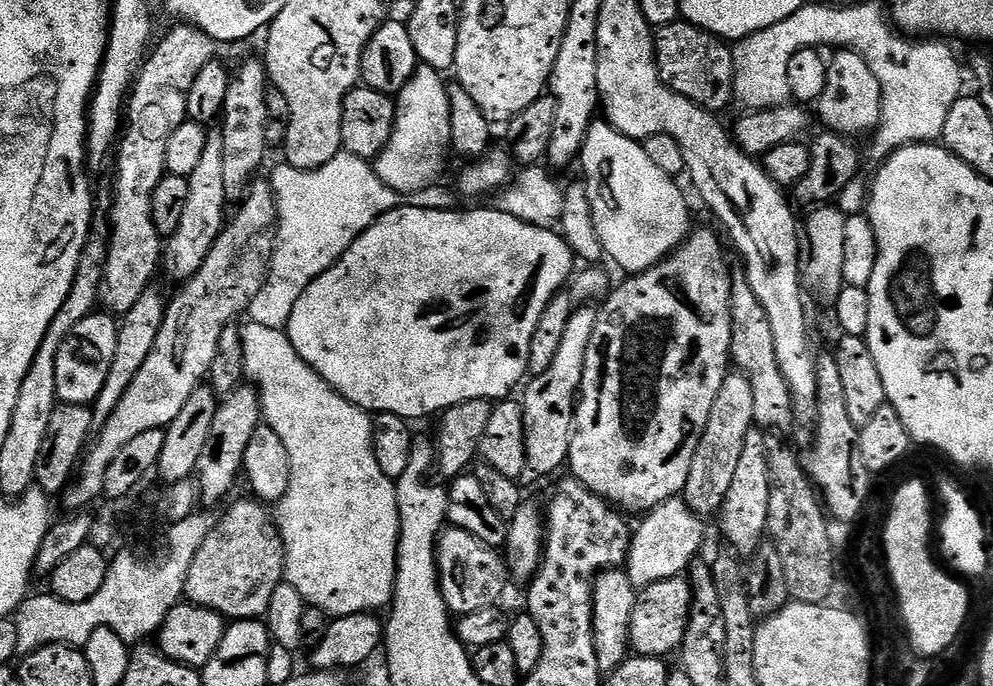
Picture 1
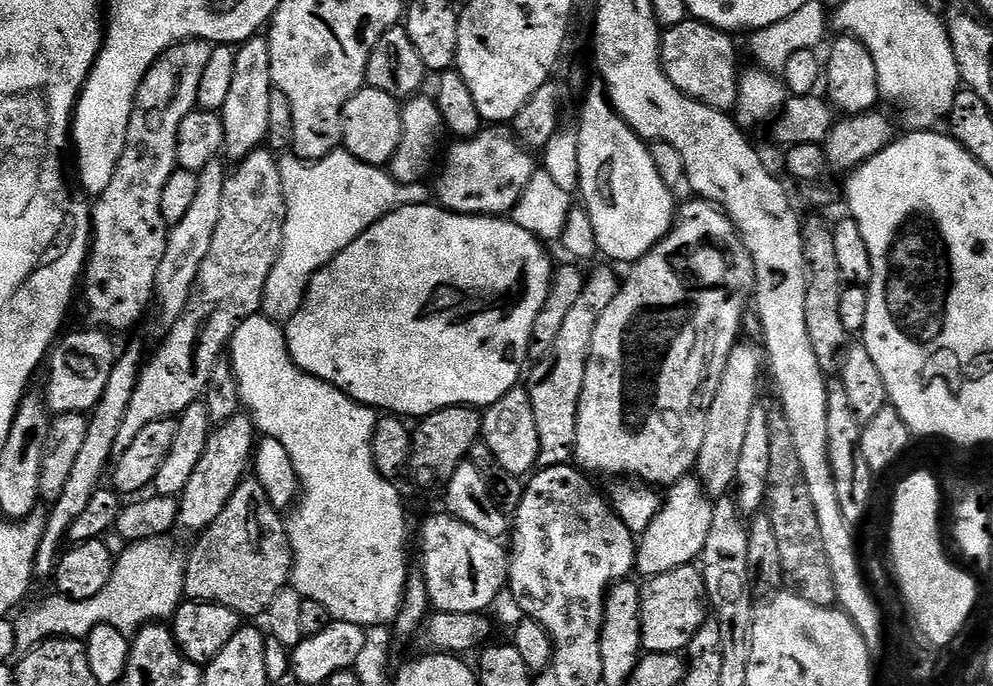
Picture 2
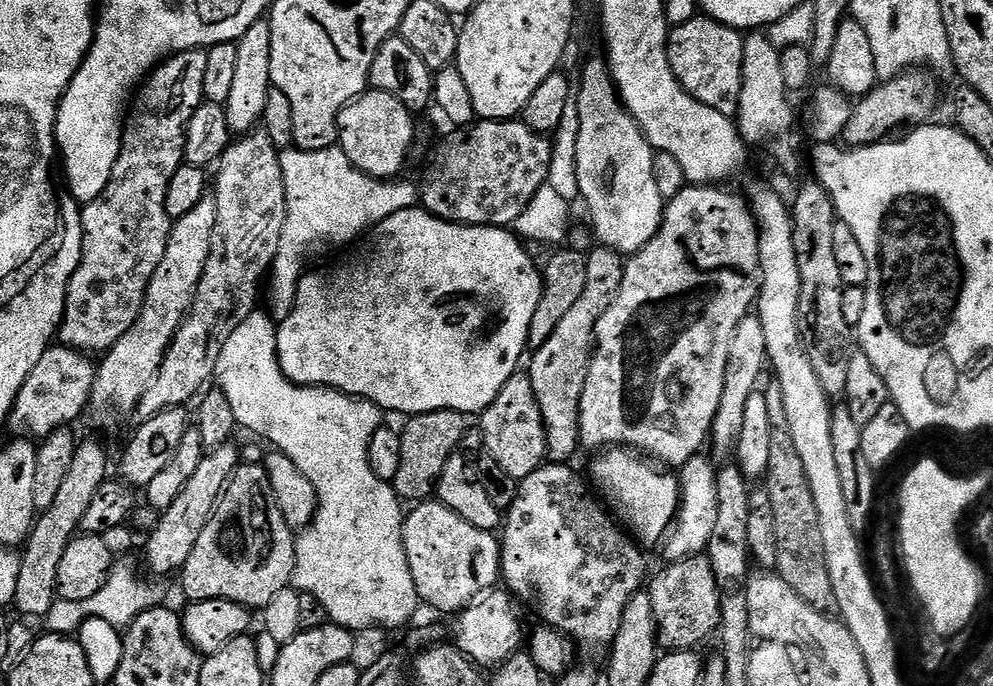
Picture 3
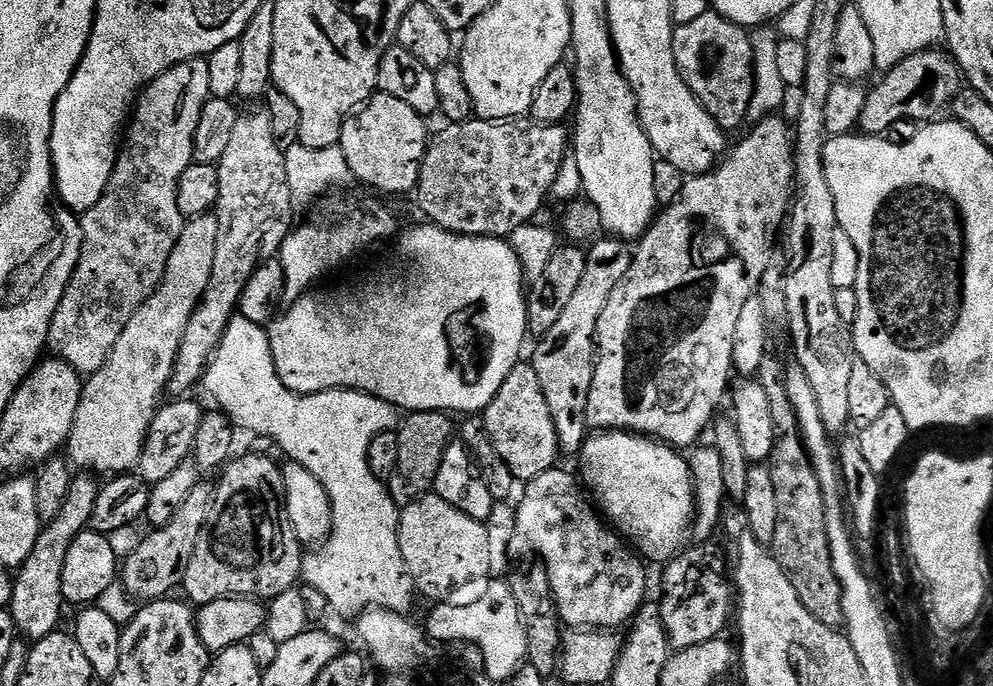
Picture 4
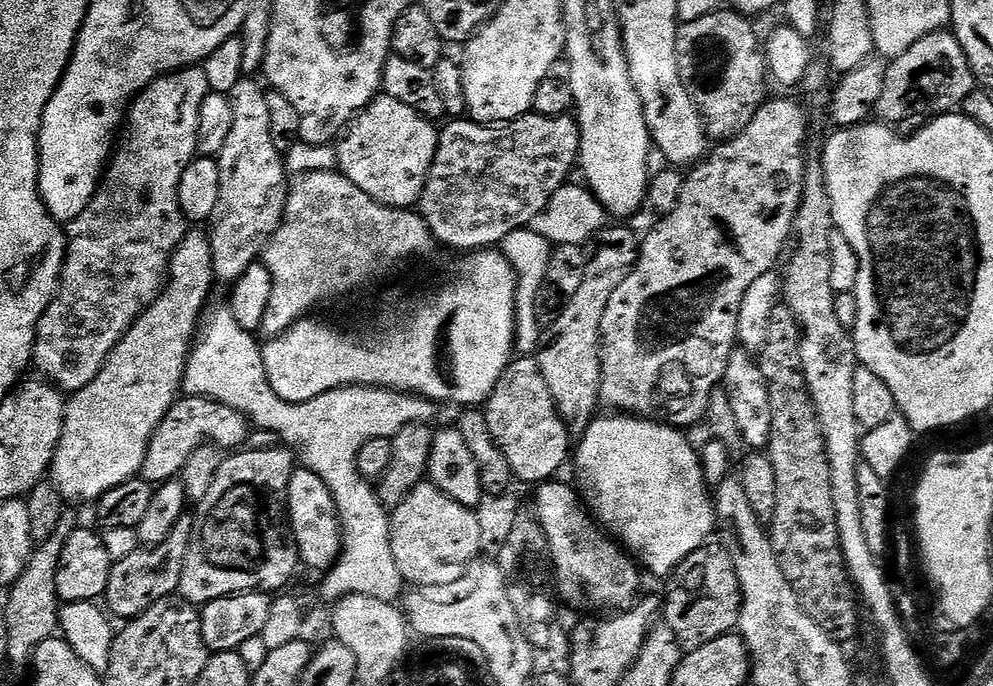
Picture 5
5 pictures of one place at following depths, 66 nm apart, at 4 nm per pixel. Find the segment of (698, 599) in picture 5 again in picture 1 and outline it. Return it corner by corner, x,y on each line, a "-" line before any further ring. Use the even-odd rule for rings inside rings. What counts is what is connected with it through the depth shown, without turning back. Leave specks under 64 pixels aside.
683,575
674,576
666,581
654,582
653,585
639,589
634,602
634,612
630,614
630,634
628,643
631,651
637,656
668,655
679,649
686,634
686,622
690,618
692,585

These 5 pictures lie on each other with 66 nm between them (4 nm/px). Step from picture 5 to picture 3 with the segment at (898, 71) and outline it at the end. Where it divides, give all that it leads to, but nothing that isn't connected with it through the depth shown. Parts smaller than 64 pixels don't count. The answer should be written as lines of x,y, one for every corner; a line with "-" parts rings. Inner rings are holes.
909,70
893,80
877,83
872,91
859,97
852,105
852,117
846,126
842,140
849,148
865,148
871,144
878,144
889,139
888,132
895,128
907,129
909,126
920,126
933,119
932,111
939,102
940,84
935,80
933,73
928,70

